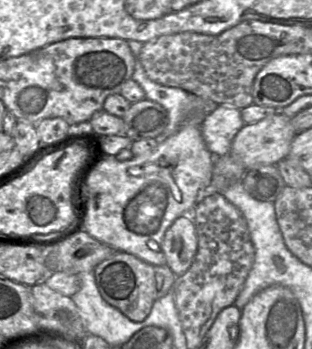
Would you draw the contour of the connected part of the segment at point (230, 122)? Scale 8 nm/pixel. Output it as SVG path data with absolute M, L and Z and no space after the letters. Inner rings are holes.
M213 105L202 123L202 136L208 150L216 156L229 154L232 141L244 124L241 109Z

